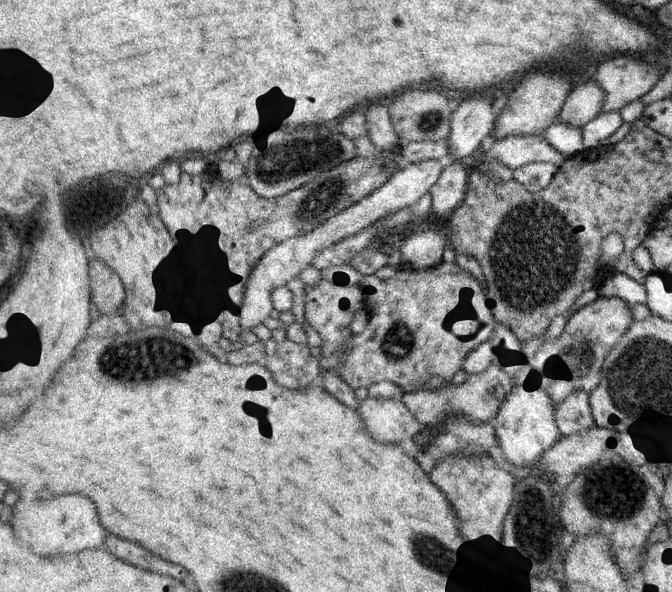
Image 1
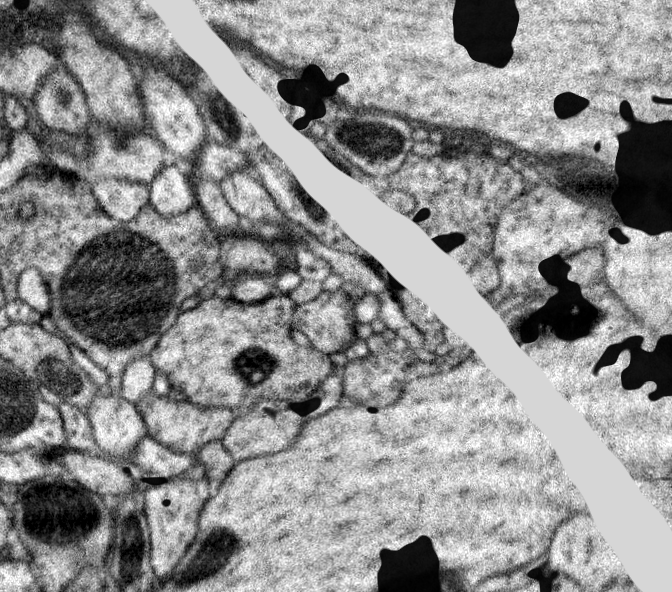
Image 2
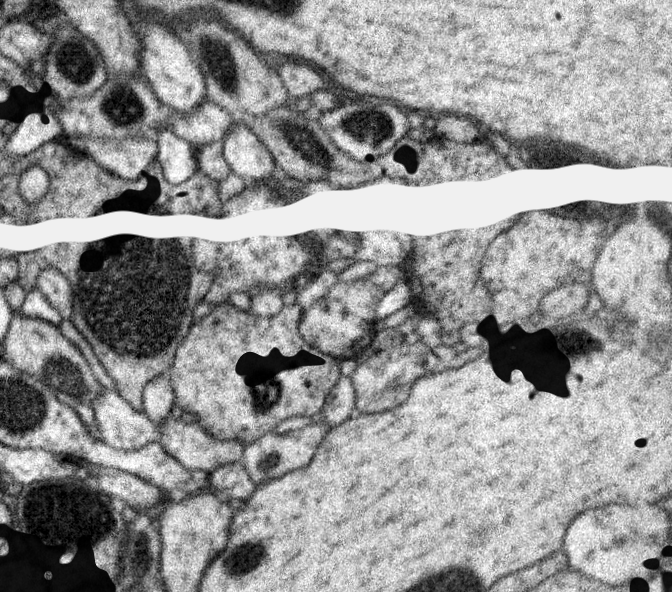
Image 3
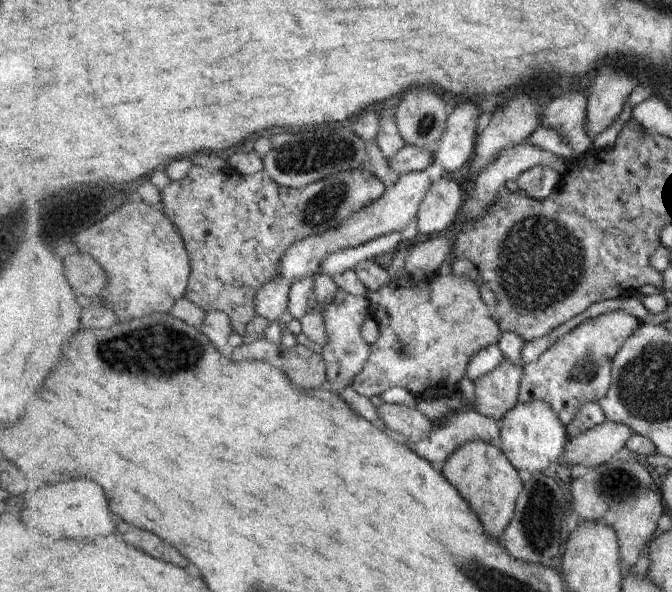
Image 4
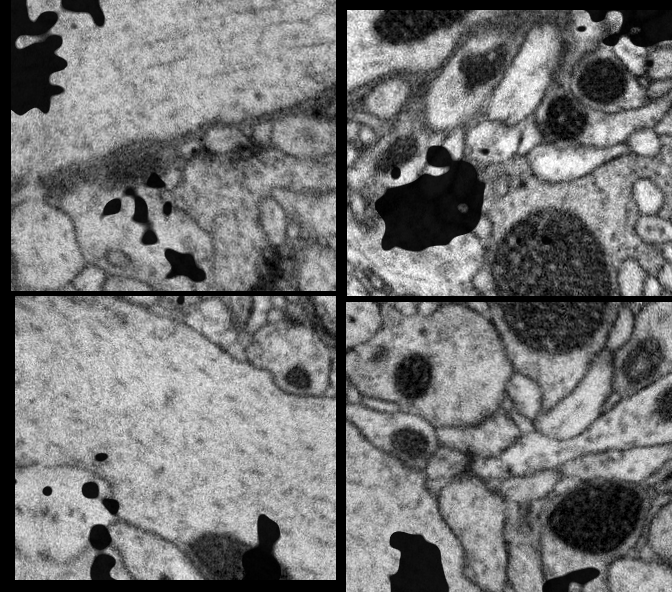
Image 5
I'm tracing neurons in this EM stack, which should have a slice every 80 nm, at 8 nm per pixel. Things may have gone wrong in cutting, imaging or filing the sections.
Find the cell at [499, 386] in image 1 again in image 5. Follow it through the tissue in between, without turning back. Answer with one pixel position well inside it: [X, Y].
[488, 438]

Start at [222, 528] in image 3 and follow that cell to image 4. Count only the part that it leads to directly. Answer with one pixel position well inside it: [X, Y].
[482, 475]

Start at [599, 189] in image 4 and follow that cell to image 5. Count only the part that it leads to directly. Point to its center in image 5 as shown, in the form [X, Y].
[550, 278]

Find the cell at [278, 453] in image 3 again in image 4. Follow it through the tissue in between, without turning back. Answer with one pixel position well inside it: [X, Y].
[412, 425]

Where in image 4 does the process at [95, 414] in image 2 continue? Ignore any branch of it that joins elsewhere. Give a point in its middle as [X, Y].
[532, 437]

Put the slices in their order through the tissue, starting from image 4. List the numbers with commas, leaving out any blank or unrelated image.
4, 1, 2, 3, 5

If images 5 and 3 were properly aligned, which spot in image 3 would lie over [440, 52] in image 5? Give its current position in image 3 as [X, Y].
[253, 31]

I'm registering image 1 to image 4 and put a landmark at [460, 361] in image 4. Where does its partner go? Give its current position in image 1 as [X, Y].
[451, 349]

